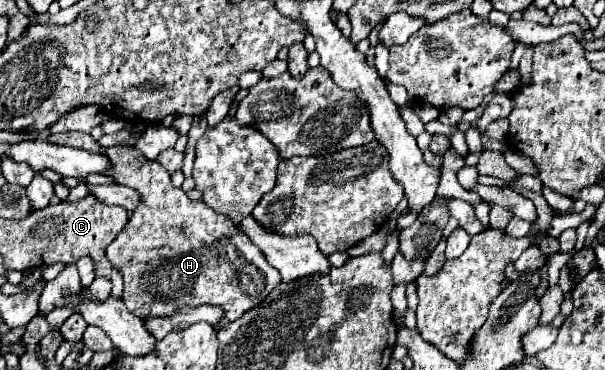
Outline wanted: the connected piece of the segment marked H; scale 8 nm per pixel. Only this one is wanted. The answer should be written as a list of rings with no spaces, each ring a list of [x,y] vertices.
[[[120,145],[108,147],[104,155],[112,167],[102,175],[140,193],[140,205],[106,249],[108,261],[124,275],[122,301],[134,315],[172,315],[186,305],[218,305],[224,311],[218,332],[262,303],[282,283],[280,273],[268,265],[262,251],[226,215],[210,211],[202,201],[188,199],[180,187],[172,185],[170,173],[158,161],[146,159],[136,147]]]

